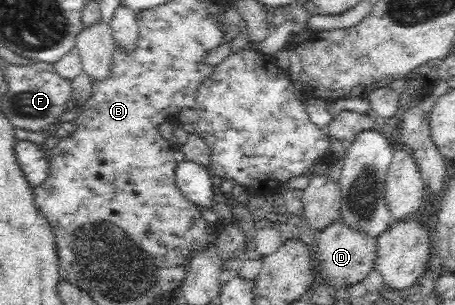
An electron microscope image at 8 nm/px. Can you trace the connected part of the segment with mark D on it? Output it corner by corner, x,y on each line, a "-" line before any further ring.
341,216
332,220
327,227
315,232
315,239
319,253
315,264
319,265
327,274
331,286
343,287
344,289
351,286
358,288
375,271
374,266
378,251
377,236
372,236
362,229
352,228
350,224
341,219

